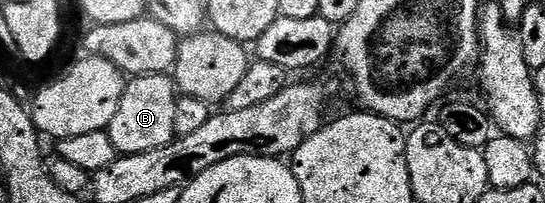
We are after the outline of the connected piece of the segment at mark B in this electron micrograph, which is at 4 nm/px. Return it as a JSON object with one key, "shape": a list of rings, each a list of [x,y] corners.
{"shape":[[[169,74],[131,78],[120,97],[120,109],[116,109],[116,117],[112,117],[108,128],[118,154],[148,153],[148,149],[160,149],[171,143],[176,137],[176,101],[179,94]]]}

